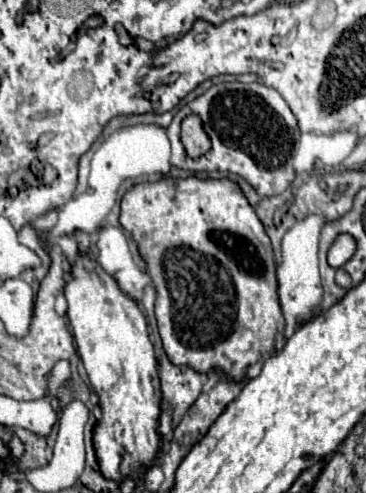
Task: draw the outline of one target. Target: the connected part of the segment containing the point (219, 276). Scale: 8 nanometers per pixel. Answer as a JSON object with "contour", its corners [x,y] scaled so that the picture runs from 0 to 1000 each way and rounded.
{"contour":[[[508,359],[366,375],[333,400],[328,452],[377,493],[432,590],[426,651],[464,732],[563,761],[607,753],[634,773],[661,773],[678,744],[721,716],[743,716],[776,688],[743,493],[645,371]]]}

